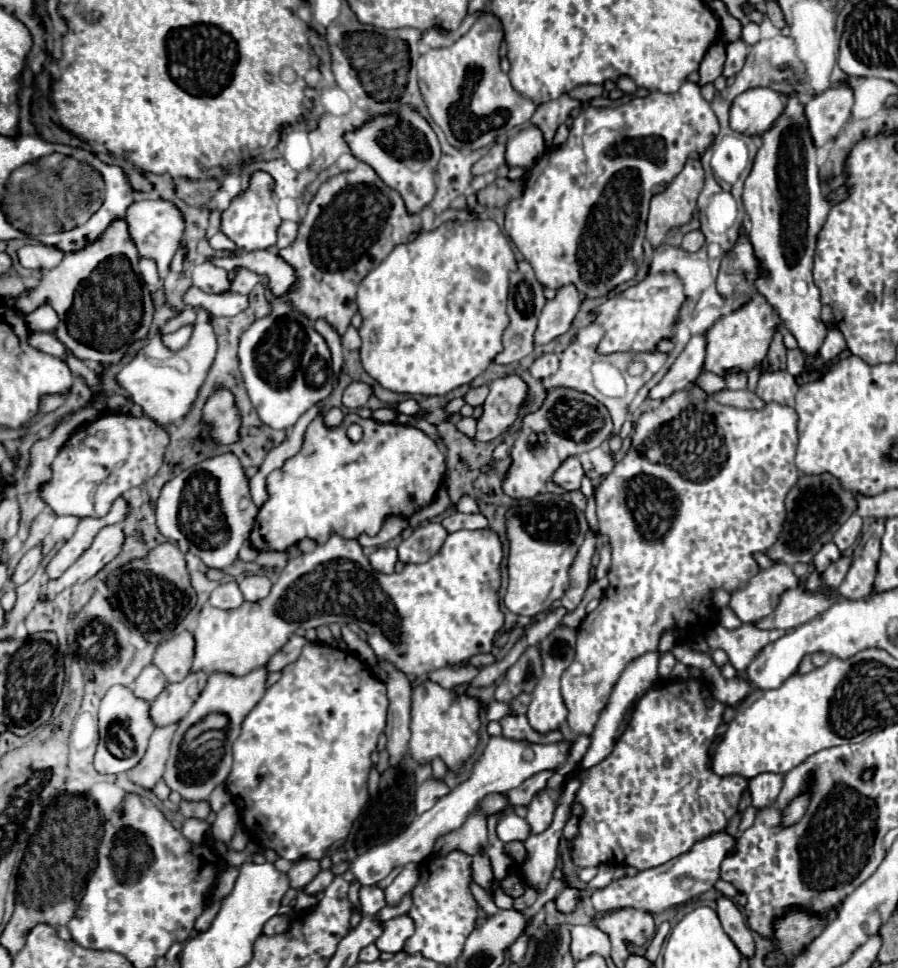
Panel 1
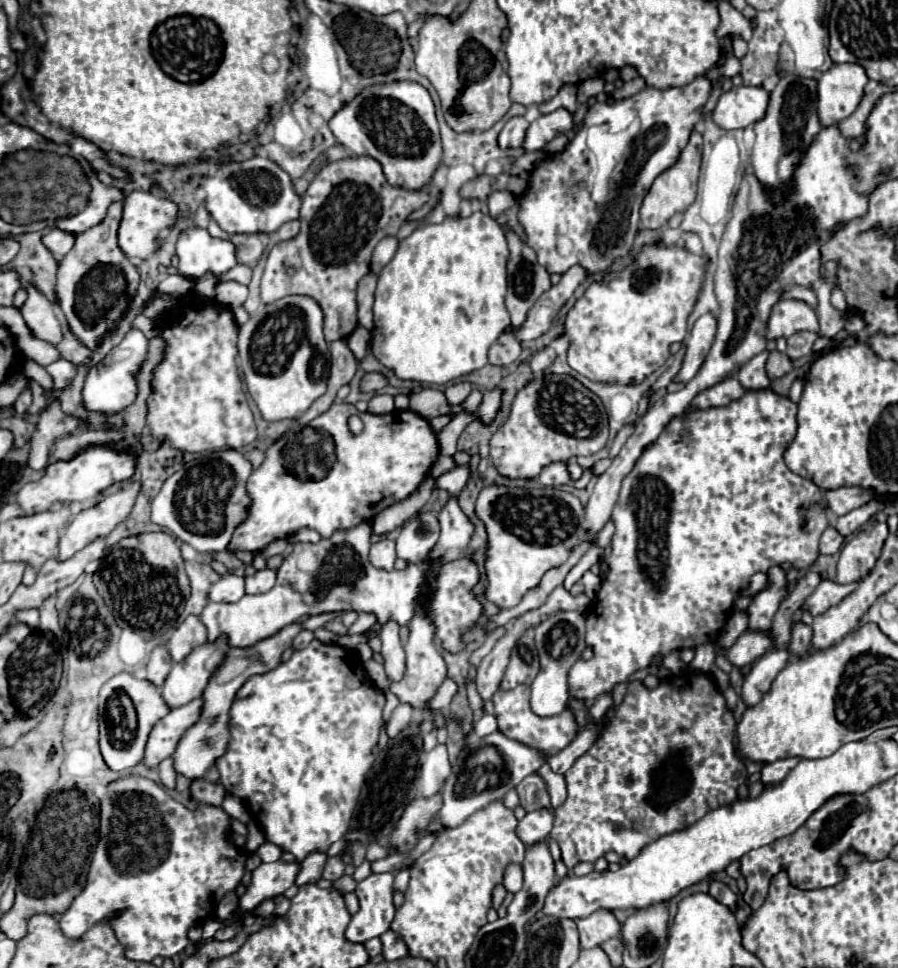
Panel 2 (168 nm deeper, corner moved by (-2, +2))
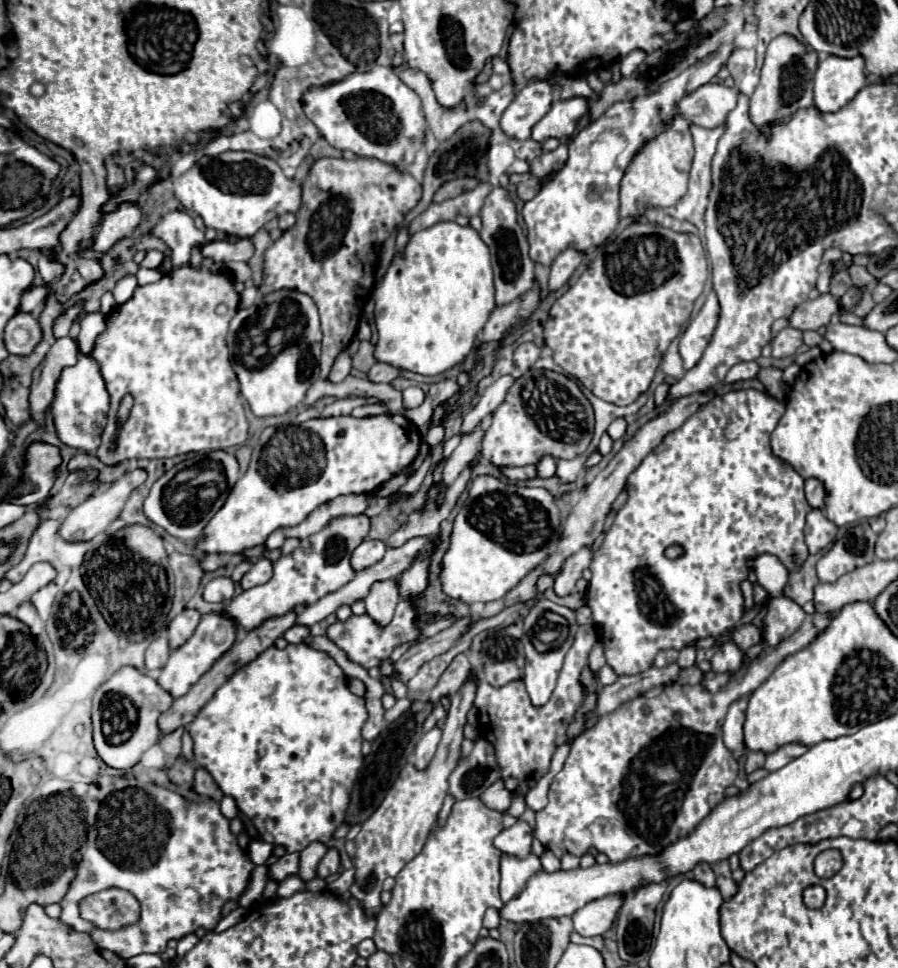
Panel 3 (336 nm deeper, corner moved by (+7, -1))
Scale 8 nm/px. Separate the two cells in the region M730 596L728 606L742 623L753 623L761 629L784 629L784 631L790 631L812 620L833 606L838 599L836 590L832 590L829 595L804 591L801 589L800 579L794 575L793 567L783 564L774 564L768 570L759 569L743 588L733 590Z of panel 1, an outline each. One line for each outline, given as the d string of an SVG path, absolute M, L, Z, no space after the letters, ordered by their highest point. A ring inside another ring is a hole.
M774 564L768 570L759 569L743 588L733 590L728 606L742 623L754 623L774 610L785 590L799 587L793 567Z
M801 587L785 590L774 610L768 616L754 622L753 625L761 629L790 631L828 610L837 599L836 590L832 590L829 595L826 593L813 594L804 591Z

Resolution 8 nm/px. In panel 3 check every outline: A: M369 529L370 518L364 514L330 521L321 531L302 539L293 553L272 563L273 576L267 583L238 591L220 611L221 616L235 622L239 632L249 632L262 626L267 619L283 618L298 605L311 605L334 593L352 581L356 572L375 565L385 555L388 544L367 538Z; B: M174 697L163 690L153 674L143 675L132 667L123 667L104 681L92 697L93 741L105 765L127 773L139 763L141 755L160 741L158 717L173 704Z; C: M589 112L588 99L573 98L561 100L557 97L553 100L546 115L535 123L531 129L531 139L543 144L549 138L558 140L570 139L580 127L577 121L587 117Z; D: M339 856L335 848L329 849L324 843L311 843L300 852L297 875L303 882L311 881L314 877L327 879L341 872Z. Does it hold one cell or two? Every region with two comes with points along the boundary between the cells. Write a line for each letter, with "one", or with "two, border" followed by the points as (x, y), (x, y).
A: two, border (366, 537), (350, 555), (350, 565), (356, 571)
B: one
C: one
D: two, border (328, 848), (316, 865), (316, 876)

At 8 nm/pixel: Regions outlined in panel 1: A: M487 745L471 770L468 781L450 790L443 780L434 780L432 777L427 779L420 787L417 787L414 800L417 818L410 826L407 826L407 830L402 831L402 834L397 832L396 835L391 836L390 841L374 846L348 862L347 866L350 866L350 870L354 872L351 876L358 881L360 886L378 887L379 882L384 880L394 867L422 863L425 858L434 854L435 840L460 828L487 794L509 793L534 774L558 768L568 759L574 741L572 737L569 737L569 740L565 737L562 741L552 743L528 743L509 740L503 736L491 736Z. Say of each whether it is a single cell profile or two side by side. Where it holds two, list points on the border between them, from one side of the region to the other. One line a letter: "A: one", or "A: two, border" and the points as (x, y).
A: two, border (451, 791), (434, 803), (417, 815)

